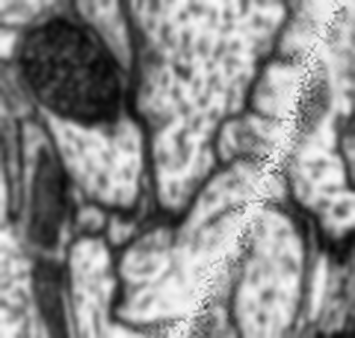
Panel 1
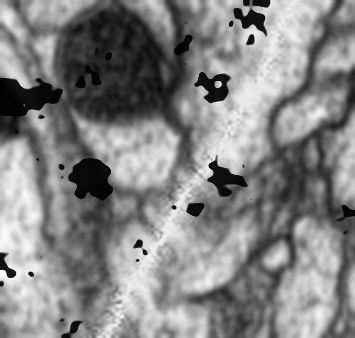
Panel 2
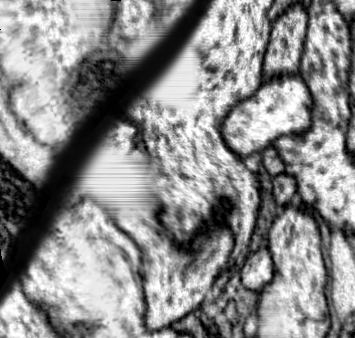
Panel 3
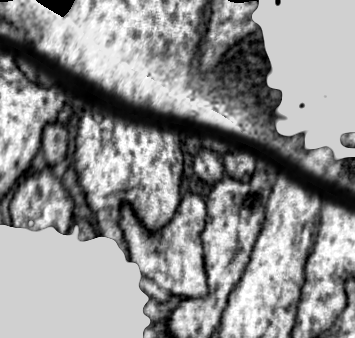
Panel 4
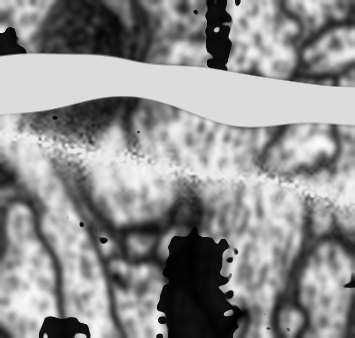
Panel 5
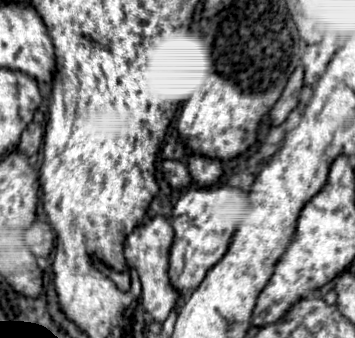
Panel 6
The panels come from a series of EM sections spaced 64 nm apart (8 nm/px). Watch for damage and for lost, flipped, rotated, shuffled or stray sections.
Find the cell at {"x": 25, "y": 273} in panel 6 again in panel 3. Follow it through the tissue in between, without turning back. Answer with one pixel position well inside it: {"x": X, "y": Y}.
{"x": 295, "y": 317}

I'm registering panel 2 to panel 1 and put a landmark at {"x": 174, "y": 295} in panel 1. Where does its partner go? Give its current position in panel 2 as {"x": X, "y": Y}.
{"x": 223, "y": 264}

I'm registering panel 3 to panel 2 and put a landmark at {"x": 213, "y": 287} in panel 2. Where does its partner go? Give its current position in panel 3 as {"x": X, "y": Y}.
{"x": 190, "y": 304}

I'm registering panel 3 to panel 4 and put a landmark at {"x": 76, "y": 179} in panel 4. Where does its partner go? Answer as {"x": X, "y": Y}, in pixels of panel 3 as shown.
{"x": 267, "y": 212}

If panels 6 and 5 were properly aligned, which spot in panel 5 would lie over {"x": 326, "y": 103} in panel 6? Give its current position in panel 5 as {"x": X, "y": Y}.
{"x": 31, "y": 159}

